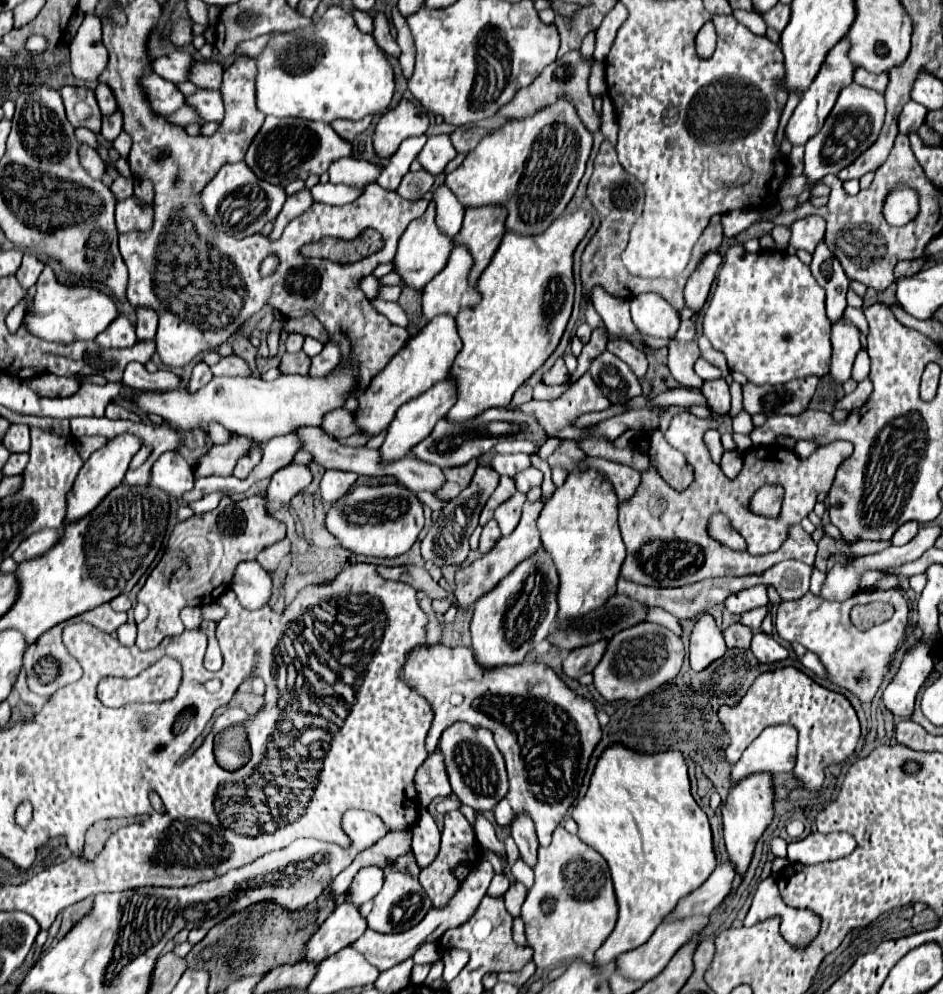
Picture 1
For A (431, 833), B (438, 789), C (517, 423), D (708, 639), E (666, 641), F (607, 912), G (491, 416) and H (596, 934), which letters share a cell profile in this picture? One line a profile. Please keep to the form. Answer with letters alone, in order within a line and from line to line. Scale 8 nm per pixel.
A
B
C G
D
E
F H

